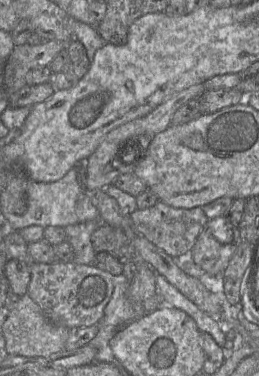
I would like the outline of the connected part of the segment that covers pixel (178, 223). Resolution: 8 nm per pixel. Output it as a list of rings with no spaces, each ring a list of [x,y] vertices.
[[[161,201],[146,209],[137,209],[130,214],[134,228],[147,240],[172,257],[179,257],[193,248],[198,235],[208,222],[201,207],[174,208]]]

